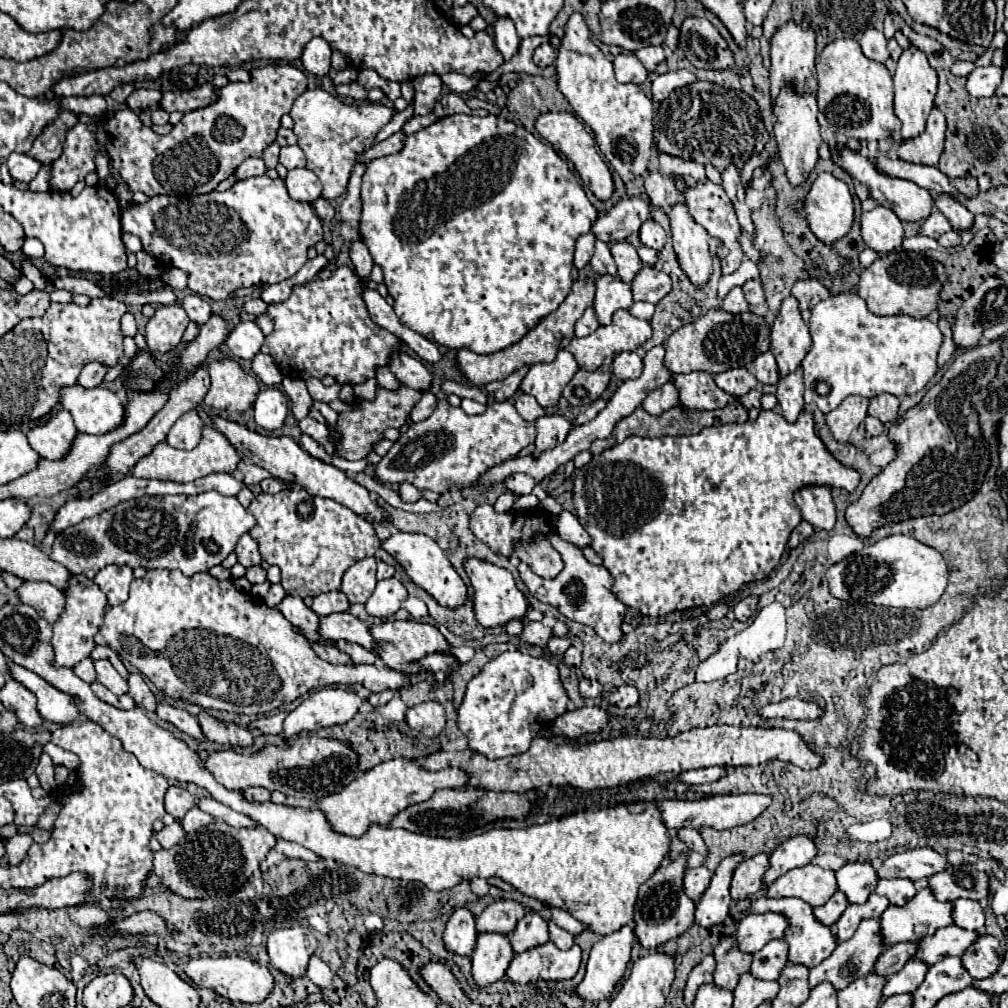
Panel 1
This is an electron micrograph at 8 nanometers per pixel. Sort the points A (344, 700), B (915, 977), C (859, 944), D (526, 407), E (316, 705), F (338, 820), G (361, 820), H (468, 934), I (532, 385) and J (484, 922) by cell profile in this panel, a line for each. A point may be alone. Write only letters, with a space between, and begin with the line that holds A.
A E
B
C
D
F G
H
I
J

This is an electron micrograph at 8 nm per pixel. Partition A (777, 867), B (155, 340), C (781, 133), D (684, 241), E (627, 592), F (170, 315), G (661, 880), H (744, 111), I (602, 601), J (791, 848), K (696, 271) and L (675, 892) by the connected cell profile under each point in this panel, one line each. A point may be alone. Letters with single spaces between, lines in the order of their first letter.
A J
B F
C
D K
E
G L
H
I

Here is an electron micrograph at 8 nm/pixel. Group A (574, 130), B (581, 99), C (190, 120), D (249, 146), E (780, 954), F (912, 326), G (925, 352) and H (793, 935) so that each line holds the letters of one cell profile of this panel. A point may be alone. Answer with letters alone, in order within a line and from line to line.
A
B
C D
E
F G
H

